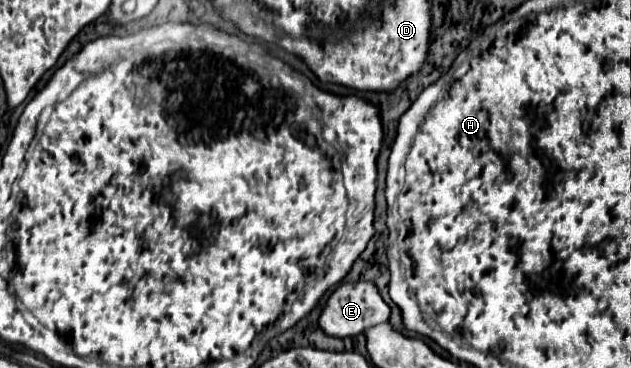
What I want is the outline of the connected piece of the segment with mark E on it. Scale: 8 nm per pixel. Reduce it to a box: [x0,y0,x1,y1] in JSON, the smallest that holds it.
[318,281,390,337]

